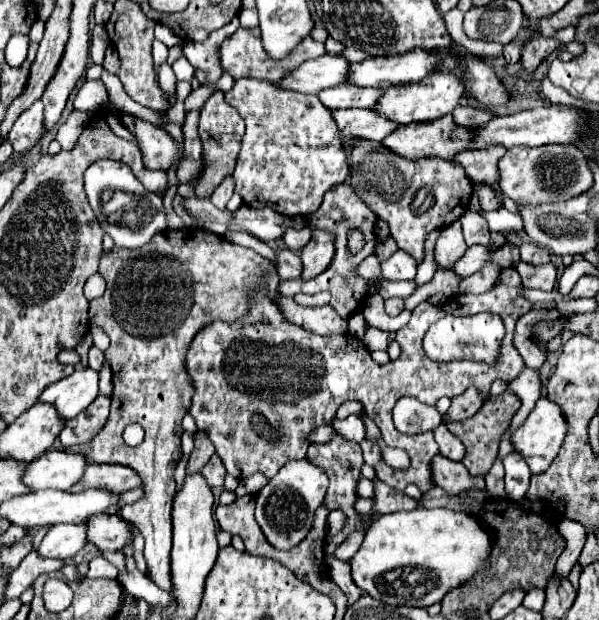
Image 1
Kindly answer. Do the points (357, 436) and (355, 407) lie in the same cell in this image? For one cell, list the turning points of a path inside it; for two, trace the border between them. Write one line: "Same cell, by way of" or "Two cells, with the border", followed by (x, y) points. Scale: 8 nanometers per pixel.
Two cells, with the border (336, 418), (346, 419), (348, 416), (351, 416), (352, 414), (360, 415)

